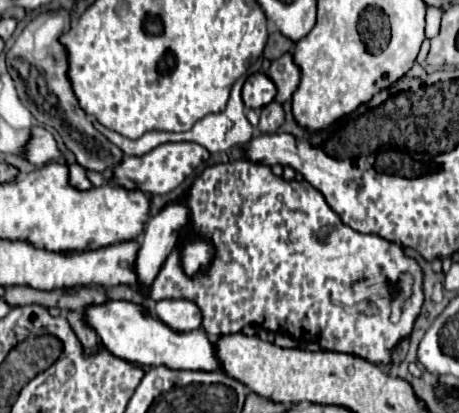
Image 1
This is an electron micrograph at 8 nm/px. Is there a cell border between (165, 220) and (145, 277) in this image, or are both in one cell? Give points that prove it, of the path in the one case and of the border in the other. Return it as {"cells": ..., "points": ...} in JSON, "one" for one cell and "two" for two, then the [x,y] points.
{"cells":"one","points":[[154,238]]}

